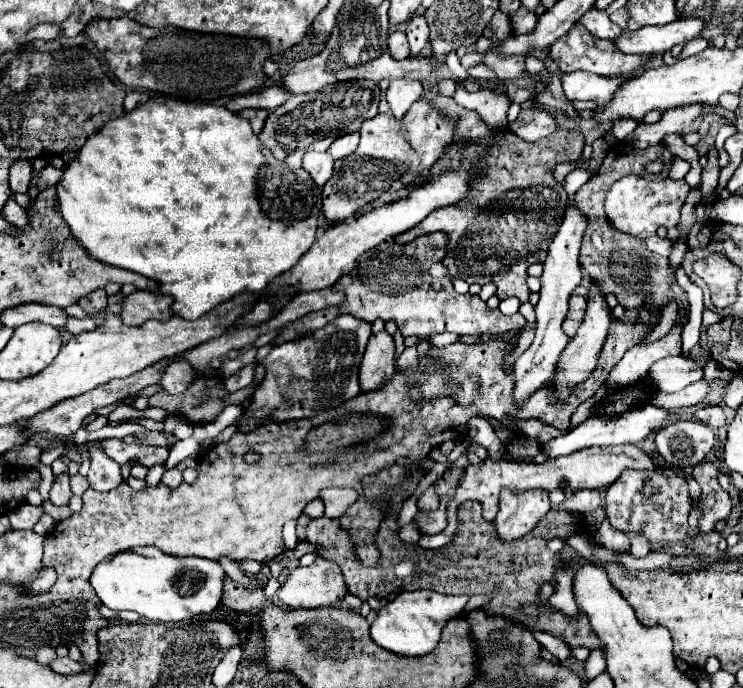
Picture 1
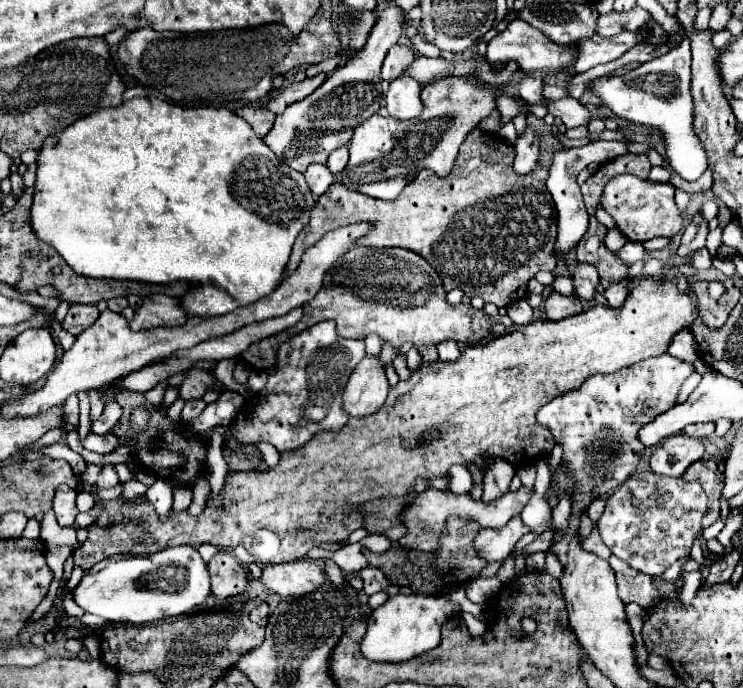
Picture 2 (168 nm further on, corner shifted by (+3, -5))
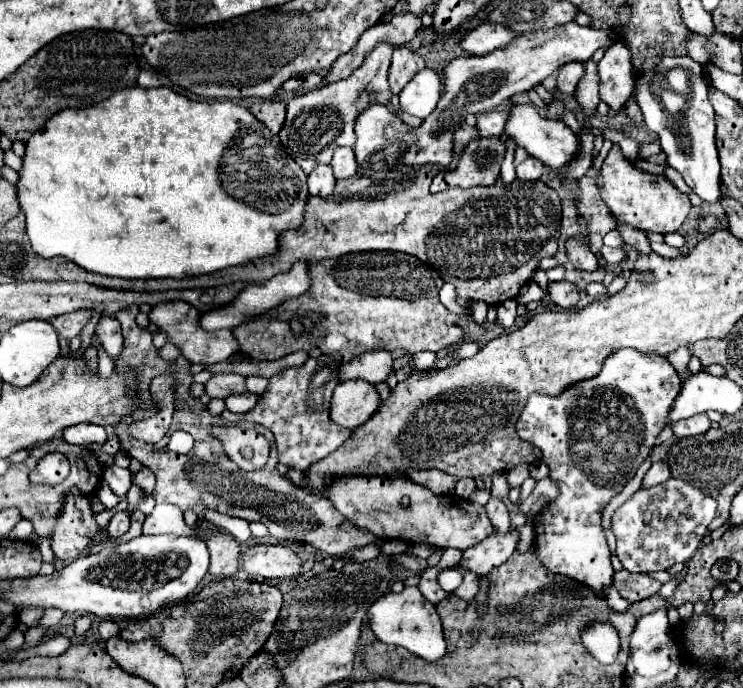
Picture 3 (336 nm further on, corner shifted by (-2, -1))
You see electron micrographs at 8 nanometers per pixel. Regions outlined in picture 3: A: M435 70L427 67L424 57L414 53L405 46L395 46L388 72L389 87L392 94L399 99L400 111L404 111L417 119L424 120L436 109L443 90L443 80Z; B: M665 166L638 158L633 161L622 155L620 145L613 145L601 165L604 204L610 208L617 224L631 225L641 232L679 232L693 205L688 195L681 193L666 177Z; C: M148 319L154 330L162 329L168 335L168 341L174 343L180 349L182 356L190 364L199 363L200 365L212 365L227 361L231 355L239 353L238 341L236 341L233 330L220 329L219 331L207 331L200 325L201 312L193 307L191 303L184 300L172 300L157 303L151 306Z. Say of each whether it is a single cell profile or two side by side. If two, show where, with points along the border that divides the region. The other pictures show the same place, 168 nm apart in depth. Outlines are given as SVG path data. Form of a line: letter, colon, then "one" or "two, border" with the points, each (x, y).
A: two, border (426, 66), (410, 80), (397, 95)
B: two, border (633, 163), (645, 172), (663, 174)
C: one

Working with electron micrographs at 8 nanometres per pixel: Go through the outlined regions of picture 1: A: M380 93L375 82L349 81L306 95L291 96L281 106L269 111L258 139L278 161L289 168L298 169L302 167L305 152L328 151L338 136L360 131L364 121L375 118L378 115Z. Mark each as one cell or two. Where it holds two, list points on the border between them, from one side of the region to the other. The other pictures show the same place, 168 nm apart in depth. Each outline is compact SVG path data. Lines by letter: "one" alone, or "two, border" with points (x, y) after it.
A: one

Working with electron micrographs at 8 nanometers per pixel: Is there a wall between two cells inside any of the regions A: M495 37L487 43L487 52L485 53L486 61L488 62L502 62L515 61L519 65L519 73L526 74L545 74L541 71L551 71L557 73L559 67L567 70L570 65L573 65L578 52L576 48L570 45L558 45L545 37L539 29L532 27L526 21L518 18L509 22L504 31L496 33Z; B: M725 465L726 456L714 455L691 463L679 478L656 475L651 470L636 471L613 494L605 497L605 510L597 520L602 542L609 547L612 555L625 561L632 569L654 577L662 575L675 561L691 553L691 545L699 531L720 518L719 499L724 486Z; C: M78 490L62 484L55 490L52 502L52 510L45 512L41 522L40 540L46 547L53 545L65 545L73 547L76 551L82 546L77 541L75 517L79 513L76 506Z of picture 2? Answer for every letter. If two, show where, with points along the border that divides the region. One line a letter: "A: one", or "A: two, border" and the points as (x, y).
A: one
B: two, border (681, 478), (688, 481), (694, 480), (706, 494), (707, 507), (701, 520), (703, 527)
C: two, border (51, 510), (61, 525), (73, 526)

